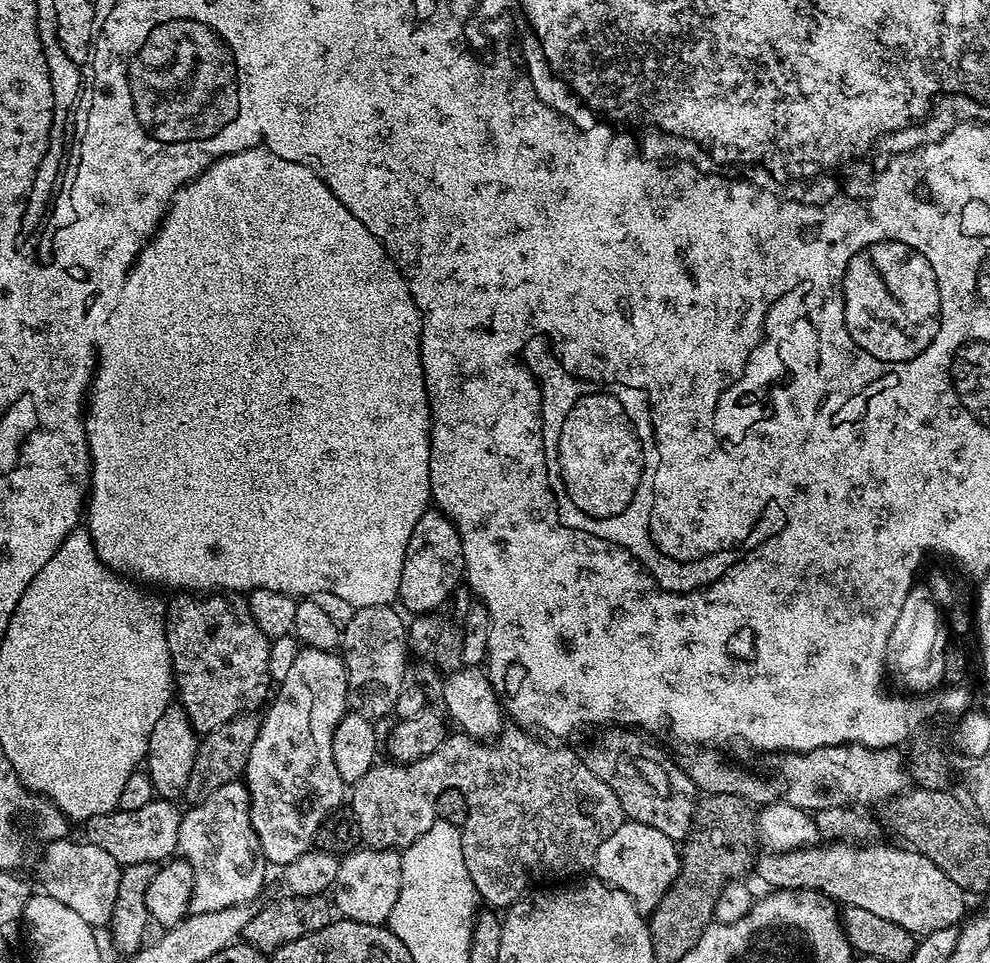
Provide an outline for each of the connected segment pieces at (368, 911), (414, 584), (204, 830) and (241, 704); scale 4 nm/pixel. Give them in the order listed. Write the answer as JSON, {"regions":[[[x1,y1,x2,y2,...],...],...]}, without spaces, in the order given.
{"regions":[[[357,849,340,860,332,901,337,913,347,920,383,925,401,890,401,855,393,850]],[[429,510,418,518,418,526,414,526,414,534,408,543,406,558,402,566,402,582,400,583,399,603,404,603,412,614,436,614,452,599,452,593,462,584,465,575,464,551,458,530,453,526,452,519,439,510]],[[233,782,222,786,204,800,193,803,193,808,180,817,178,830,179,851,183,859,190,862,194,870,194,890,192,891,193,913,218,912,227,908,237,908,240,904,255,901,255,896,264,888,265,861,262,859,260,843,254,834,250,818,250,794,247,783]],[[182,594,166,612,168,649,172,659,174,692,184,713,190,718,197,734,217,732,239,716,263,709,269,699,268,671,272,668,272,648,269,638,258,630,254,614,250,614,247,599,235,600,232,594]]]}

